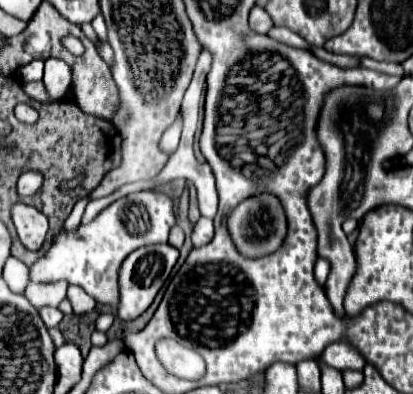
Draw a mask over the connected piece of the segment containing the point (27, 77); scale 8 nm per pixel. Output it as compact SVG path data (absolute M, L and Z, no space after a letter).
M32 60L30 64L20 68L20 76L24 82L40 82L42 80L42 70L44 70L44 62L42 60Z

